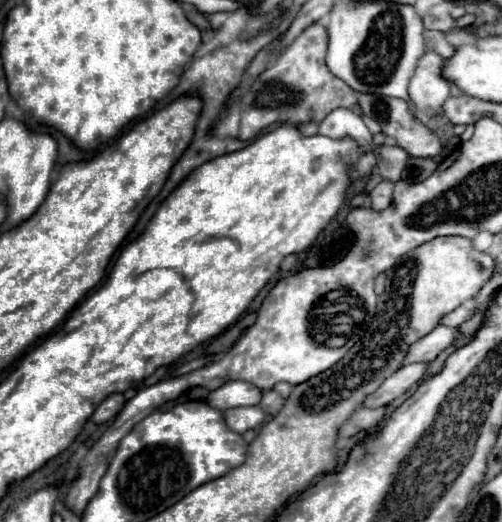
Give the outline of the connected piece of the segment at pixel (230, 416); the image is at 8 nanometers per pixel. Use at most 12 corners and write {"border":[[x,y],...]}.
{"border":[[234,407],[226,415],[238,433],[260,427],[268,417],[258,407]]}

